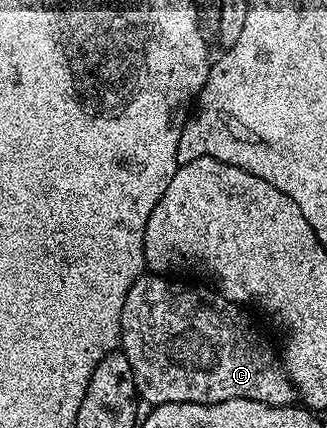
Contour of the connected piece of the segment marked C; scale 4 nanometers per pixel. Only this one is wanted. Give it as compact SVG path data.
M143 274L128 290L124 310L122 311L122 338L120 350L128 358L132 368L133 384L137 388L138 397L143 403L150 406L167 404L168 402L192 402L193 404L215 404L232 398L248 398L256 402L264 402L272 406L290 406L295 403L296 393L294 383L288 378L286 368L282 364L281 355L262 337L262 332L250 321L251 313L243 305L233 304L228 298L224 298L213 287L199 286L194 282L181 284L181 279L171 278L166 274Z

